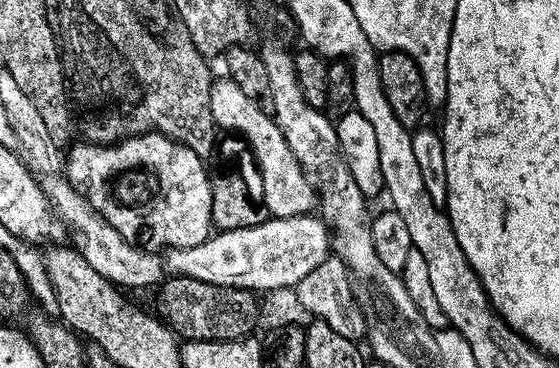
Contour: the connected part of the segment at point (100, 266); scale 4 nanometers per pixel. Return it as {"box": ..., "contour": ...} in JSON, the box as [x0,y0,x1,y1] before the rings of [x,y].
{"box":[40,175,166,288],"contour":[[[64,175],[46,176],[40,181],[41,189],[45,192],[53,211],[57,214],[57,219],[65,225],[71,233],[72,243],[85,261],[94,270],[103,274],[112,284],[127,288],[145,288],[148,284],[152,286],[160,285],[166,270],[162,264],[162,257],[153,250],[142,250],[138,245],[128,244],[115,230],[99,215],[92,206],[75,190]]]}

